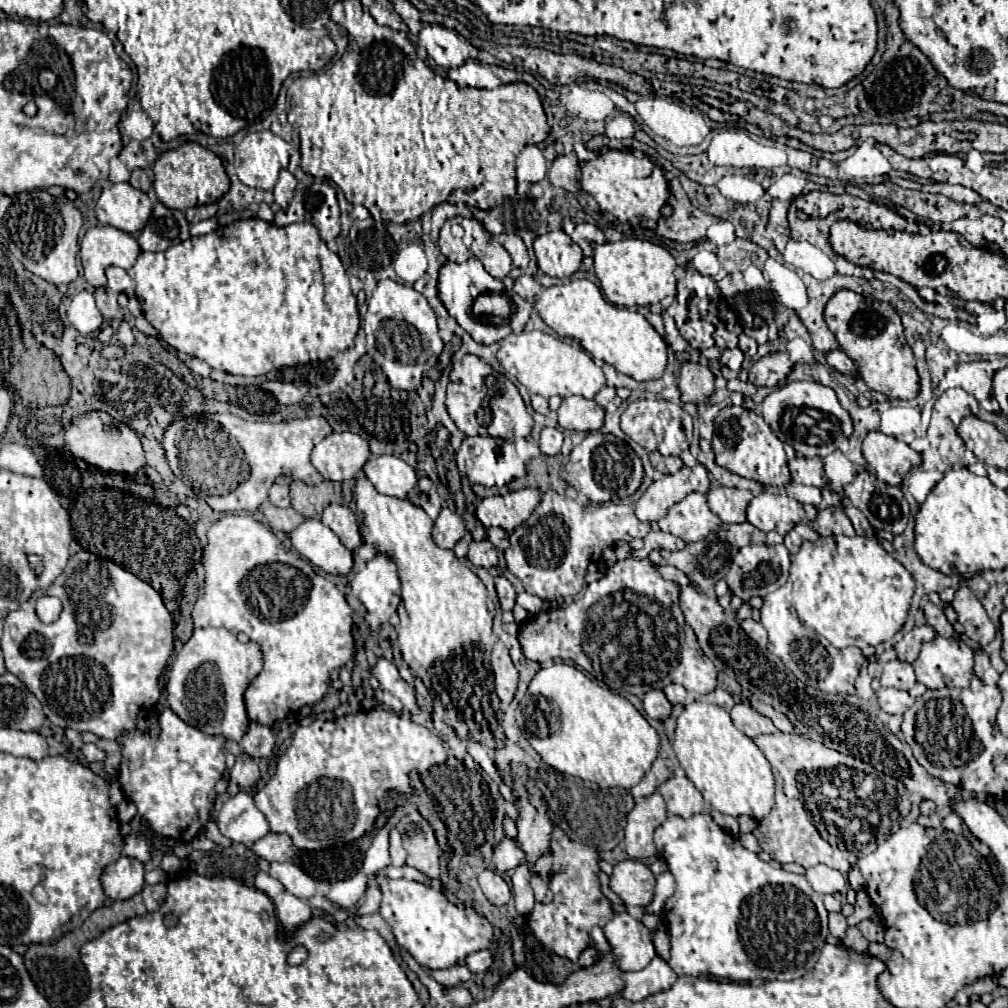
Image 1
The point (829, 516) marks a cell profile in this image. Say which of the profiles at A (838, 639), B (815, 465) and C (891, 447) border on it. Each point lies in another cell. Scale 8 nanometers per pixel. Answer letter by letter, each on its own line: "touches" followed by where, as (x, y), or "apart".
A: touches (838, 534)
B: apart
C: apart

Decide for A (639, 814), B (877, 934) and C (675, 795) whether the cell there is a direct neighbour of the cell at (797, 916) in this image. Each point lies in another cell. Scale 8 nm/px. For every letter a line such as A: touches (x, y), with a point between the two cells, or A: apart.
A: touches (655, 831)
B: apart
C: touches (688, 816)

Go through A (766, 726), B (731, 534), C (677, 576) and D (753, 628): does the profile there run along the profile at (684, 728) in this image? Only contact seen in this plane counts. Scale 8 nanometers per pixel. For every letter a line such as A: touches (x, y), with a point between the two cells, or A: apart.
A: touches (739, 728)
B: apart
C: apart
D: apart

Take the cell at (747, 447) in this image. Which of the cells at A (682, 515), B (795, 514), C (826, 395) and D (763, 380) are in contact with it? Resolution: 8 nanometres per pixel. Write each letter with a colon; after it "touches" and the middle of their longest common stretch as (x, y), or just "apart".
A: apart
B: touches (774, 489)
C: touches (768, 425)
D: apart

